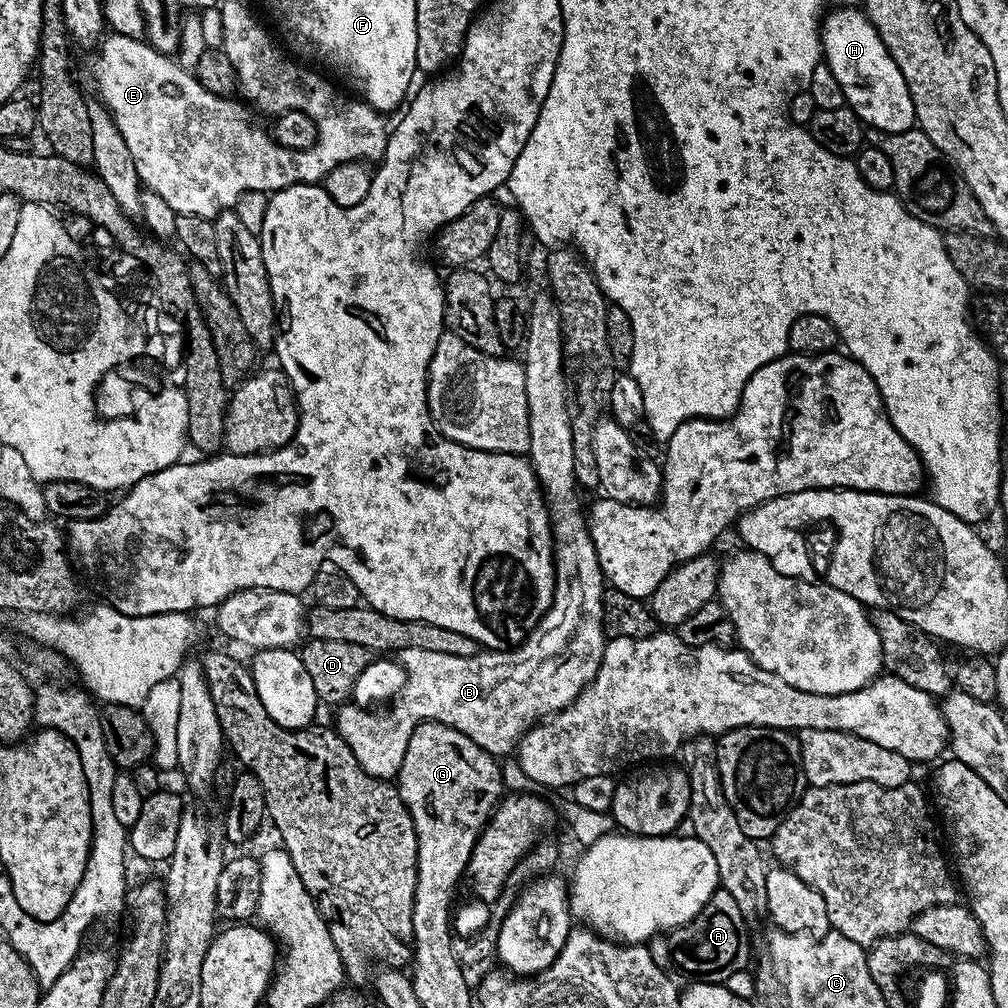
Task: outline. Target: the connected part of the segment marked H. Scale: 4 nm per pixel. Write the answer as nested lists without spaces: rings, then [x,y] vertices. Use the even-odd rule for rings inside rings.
[[[840,8],[823,17],[820,30],[823,63],[828,64],[834,78],[838,78],[845,105],[853,108],[865,125],[882,132],[907,132],[916,124],[916,115],[902,70],[898,70],[894,58],[890,58],[867,15],[856,8]]]

